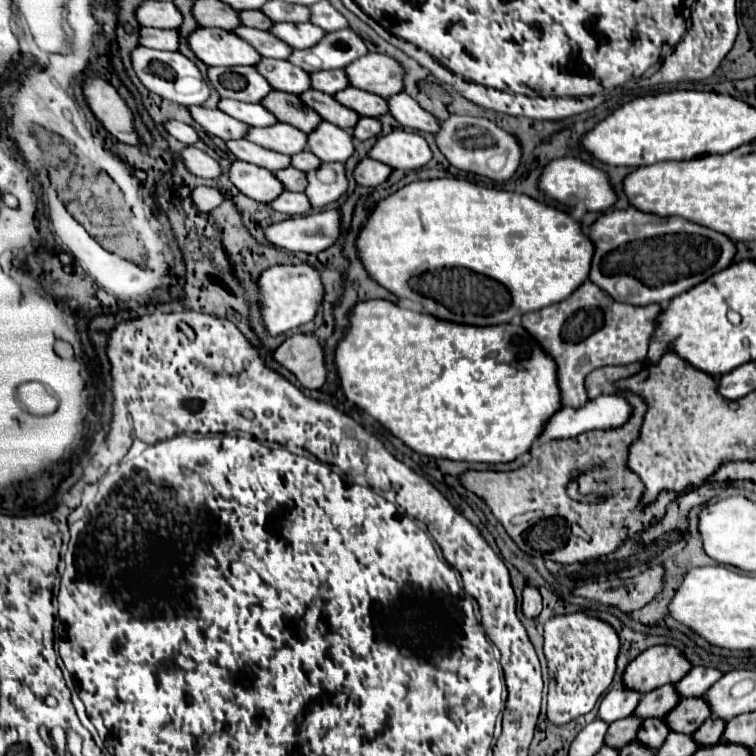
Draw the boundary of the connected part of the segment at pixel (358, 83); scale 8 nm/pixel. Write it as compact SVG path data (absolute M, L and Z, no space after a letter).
M368 53L364 59L356 59L350 67L344 69L350 85L376 93L384 99L404 91L404 67L382 53Z

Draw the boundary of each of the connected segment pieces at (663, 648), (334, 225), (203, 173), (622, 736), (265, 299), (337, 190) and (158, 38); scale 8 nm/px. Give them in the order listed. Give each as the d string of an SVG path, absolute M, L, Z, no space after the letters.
M654 645L640 653L624 673L624 685L636 691L652 691L664 683L678 683L692 663L674 645Z
M338 209L294 217L266 229L266 239L292 253L318 253L340 237L342 213Z
M186 147L182 151L184 163L188 167L190 173L198 175L198 177L208 177L208 179L218 179L222 175L222 167L216 159L212 159L210 155L206 155L204 151L196 149L196 147Z
M630 715L626 719L620 719L620 721L614 721L610 725L610 731L606 735L606 745L610 747L616 747L616 749L622 749L626 743L634 741L638 731L642 729L642 721L638 715Z
M274 265L268 271L264 271L258 279L258 285L262 289L262 317L266 323L266 329L270 335L286 333L294 327L300 327L316 317L318 307L322 305L324 297L324 283L320 273L308 265Z
M334 163L332 167L336 171L336 181L334 183L322 183L318 179L316 171L308 173L306 195L310 195L310 203L314 203L314 207L324 207L328 203L334 203L348 191L348 177L346 177L344 163Z
M140 25L139 45L162 51L178 51L178 29L162 29L162 27L144 27Z

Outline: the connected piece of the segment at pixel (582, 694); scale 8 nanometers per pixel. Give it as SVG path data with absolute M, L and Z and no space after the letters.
M586 613L554 615L544 623L544 655L548 661L548 719L554 725L566 725L594 709L600 695L610 687L616 675L616 659L620 653L618 631Z

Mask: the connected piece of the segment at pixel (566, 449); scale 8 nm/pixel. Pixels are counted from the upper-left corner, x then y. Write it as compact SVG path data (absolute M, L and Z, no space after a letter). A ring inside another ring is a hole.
M630 391L630 405L634 407L634 415L630 417L630 423L626 423L626 427L618 427L614 431L588 431L588 433L580 433L576 437L570 439L550 439L544 443L536 443L532 447L532 461L526 463L522 469L518 471L466 471L460 481L462 485L476 493L478 497L482 497L486 501L486 505L490 507L490 511L494 513L494 517L504 525L504 529L508 531L508 535L516 541L516 545L532 555L532 549L540 555L544 555L544 559L552 559L558 561L562 565L568 563L584 563L588 559L596 559L602 555L610 555L614 553L620 545L624 545L628 539L632 539L634 535L644 533L652 523L656 523L658 519L662 519L666 515L668 505L688 493L690 489L684 489L682 493L676 491L660 491L660 495L656 497L654 503L642 507L640 499L644 495L644 483L638 479L638 475L634 475L634 471L628 467L628 451L630 445L638 439L644 415L646 415L646 401L642 399L642 395L634 395ZM586 467L588 471L580 477L580 491L582 493L602 493L606 495L604 503L596 503L596 505L588 505L588 503L572 503L572 499L566 495L566 483L570 481L570 471L572 469L582 469ZM596 475L616 475L616 479L612 483L604 483L600 489L592 485L592 479Z

